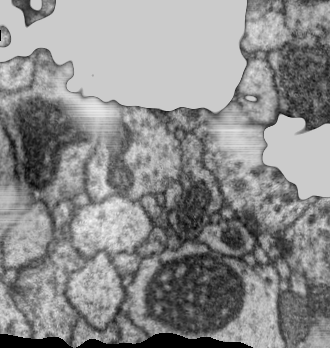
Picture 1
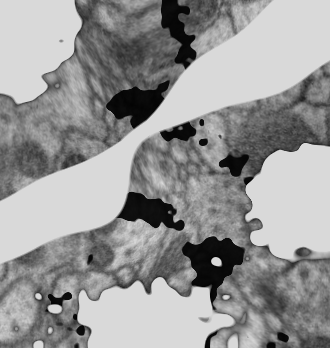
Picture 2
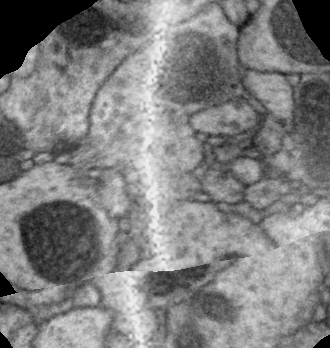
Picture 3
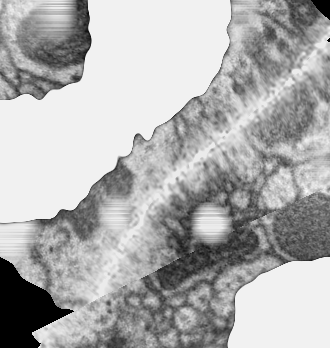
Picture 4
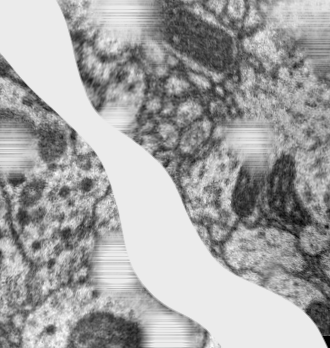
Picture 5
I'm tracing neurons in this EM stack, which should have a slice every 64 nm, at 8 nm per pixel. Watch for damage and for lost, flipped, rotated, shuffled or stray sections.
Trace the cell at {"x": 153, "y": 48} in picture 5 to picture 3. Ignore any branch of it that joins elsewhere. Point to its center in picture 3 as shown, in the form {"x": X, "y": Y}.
{"x": 268, "y": 138}

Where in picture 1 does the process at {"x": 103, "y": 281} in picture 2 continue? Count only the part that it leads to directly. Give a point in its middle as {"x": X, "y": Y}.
{"x": 120, "y": 226}

